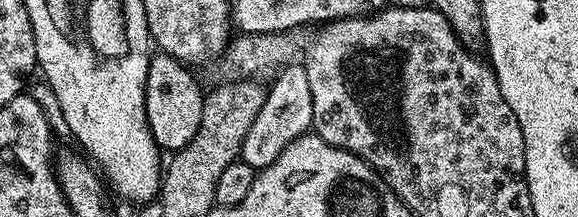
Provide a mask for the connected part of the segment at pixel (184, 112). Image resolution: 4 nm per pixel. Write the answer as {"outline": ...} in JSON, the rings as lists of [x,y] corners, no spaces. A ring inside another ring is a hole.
{"outline":[[[164,53],[154,54],[149,60],[145,82],[145,120],[162,152],[182,151],[199,129],[205,95],[197,84],[196,77],[189,71],[192,70],[180,59]]]}

